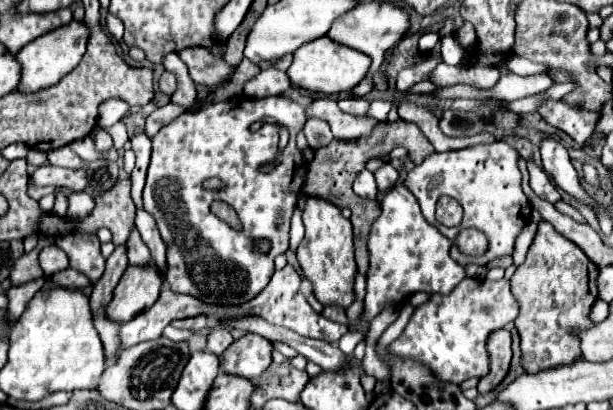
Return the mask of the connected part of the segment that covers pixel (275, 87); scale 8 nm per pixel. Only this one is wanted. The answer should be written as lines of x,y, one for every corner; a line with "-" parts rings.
269,66
267,70
261,70
255,78
251,78
245,84
245,94
255,96
255,98
271,96
271,94
283,94
289,86
291,86
291,82
285,76
285,72

